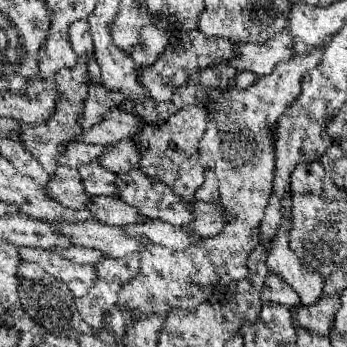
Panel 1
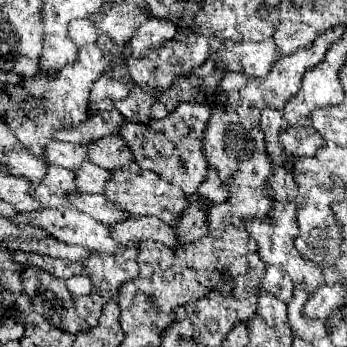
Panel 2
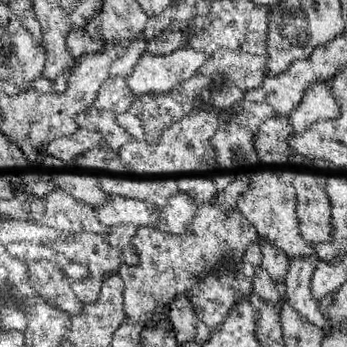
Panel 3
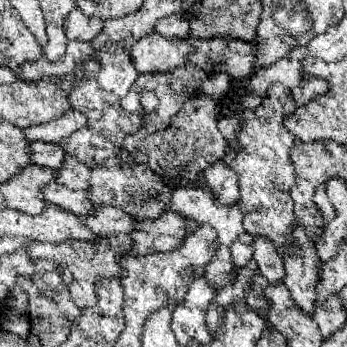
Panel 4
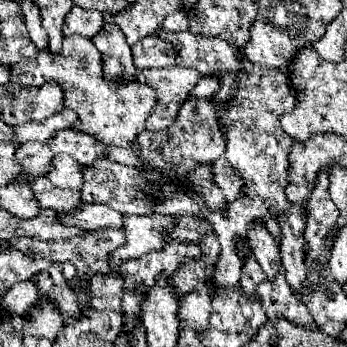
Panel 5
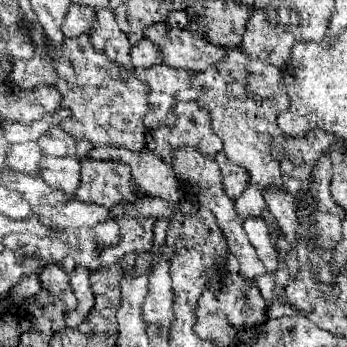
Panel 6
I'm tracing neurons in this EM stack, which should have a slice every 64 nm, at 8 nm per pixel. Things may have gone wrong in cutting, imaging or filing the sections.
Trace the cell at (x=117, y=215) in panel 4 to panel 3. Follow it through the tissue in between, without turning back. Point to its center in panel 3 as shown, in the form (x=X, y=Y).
(x=117, y=211)

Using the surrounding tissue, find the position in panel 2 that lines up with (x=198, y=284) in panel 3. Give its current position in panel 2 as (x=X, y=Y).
(x=198, y=298)

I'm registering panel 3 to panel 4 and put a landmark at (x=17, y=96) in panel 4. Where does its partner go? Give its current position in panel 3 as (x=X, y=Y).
(x=17, y=111)

